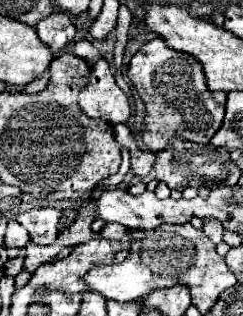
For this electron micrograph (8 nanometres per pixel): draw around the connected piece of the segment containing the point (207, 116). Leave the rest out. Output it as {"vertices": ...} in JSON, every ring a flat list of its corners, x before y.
{"vertices":[[152,39,132,57,128,65,128,79,146,105,142,127,142,141,150,151,162,151,174,137,208,145,224,119,226,93,212,93,206,87,202,67,192,55,170,51,164,39]]}

